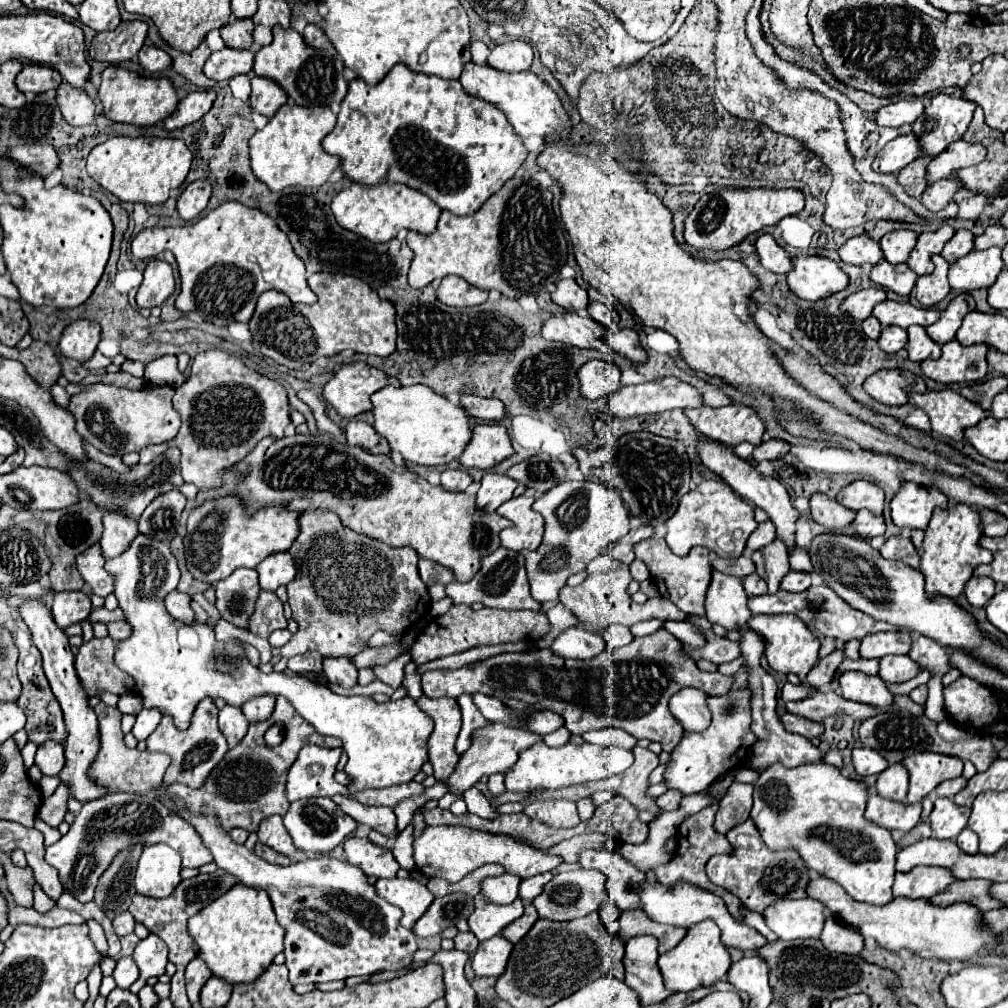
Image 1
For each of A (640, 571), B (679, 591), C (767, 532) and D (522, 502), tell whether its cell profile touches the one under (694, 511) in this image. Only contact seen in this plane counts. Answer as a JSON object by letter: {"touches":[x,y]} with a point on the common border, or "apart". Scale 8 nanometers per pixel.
{"A":"apart","B":{"touches":[689,552]},"C":{"touches":[753,530]},"D":"apart"}

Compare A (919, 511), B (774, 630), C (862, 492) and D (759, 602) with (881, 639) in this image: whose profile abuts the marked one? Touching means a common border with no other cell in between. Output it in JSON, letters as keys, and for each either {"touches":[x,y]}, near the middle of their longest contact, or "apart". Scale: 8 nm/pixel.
{"A":"apart","B":"apart","C":"apart","D":{"touches":[881,631]}}

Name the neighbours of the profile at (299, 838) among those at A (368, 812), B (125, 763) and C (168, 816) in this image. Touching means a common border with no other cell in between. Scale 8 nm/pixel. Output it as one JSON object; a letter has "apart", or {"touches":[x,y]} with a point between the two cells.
{"A":{"touches":[343,811]},"B":"apart","C":"apart"}

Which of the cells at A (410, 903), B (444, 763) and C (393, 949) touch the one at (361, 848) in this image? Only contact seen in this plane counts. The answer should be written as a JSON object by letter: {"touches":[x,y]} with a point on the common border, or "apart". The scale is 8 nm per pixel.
{"A":{"touches":[387,878]},"B":"apart","C":{"touches":[356,866]}}

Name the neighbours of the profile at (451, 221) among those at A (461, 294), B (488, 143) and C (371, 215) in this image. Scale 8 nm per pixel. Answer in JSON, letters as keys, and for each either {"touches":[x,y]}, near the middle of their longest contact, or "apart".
{"A":{"touches":[465,281]},"B":{"touches":[483,202]},"C":{"touches":[432,231]}}

